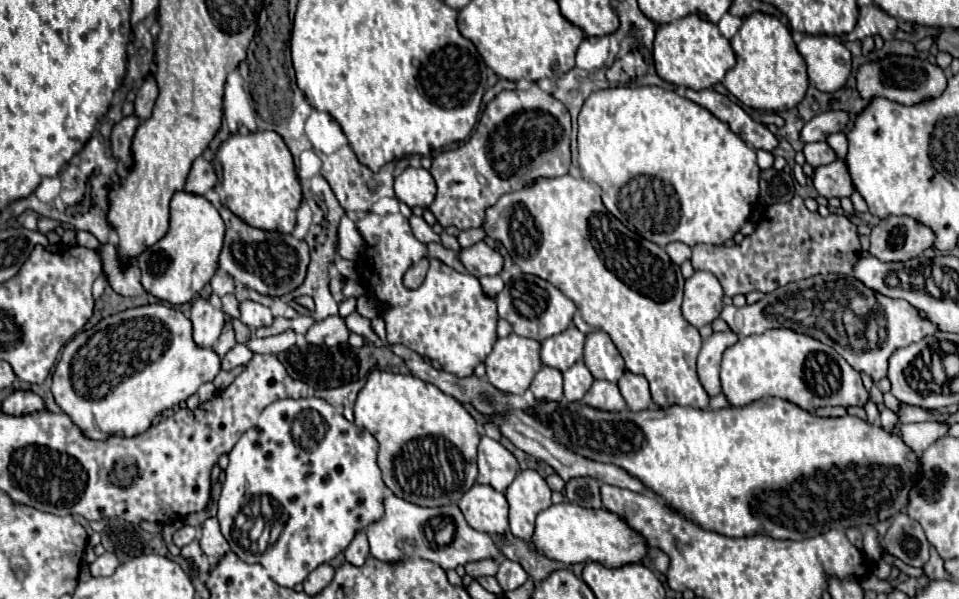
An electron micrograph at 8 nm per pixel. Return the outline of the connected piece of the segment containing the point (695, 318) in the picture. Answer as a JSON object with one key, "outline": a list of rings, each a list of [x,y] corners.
{"outline":[[[694,271],[684,285],[684,319],[698,329],[712,323],[722,311],[722,297],[724,291],[714,273]]]}

